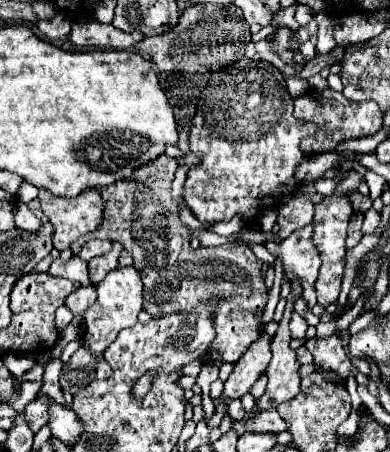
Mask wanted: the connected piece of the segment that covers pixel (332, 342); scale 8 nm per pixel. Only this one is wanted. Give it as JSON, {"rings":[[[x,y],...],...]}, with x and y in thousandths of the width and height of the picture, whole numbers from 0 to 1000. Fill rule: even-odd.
{"rings":[[[849,743],[838,752],[787,752],[787,774],[803,783],[808,805],[833,819],[859,819],[885,841],[890,832],[910,832],[921,819],[895,801],[895,792],[879,779],[879,761],[864,743]]]}

